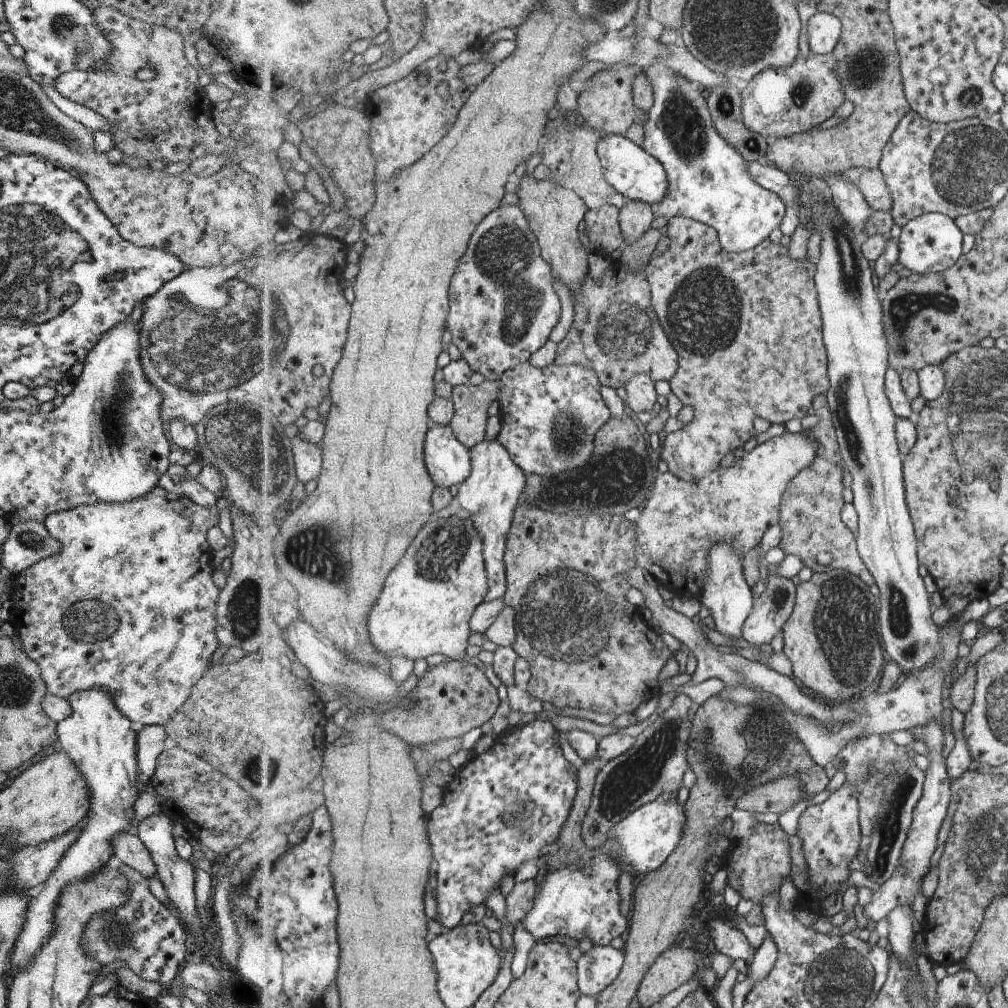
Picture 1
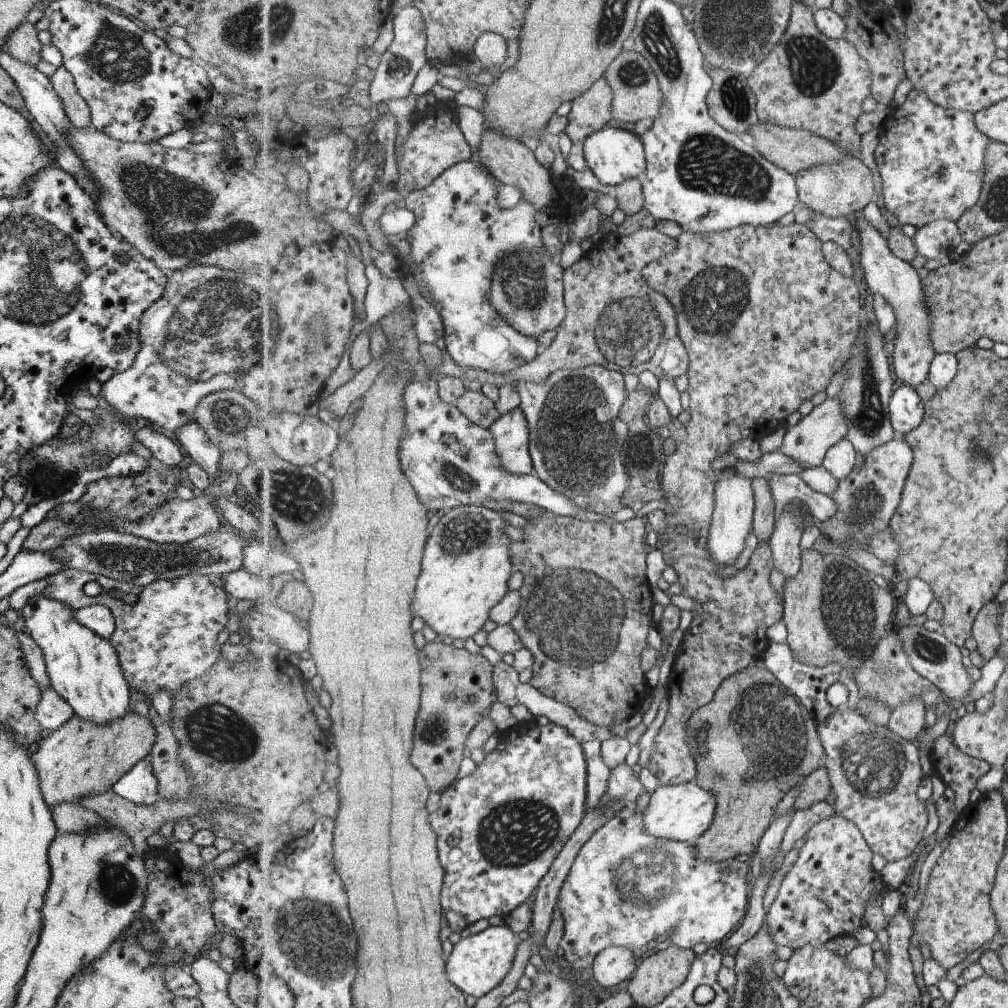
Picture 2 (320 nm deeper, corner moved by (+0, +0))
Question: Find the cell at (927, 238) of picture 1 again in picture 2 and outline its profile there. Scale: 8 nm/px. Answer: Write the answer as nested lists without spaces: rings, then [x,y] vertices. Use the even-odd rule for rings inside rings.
[[[942,219],[927,224],[914,236],[917,253],[927,259],[951,262],[955,248],[963,242],[957,221]]]

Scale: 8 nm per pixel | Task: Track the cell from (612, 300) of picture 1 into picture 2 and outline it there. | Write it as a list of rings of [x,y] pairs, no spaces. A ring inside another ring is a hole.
[[[657,228],[635,234],[607,233],[577,266],[564,272],[563,298],[567,316],[556,328],[557,338],[536,360],[506,376],[481,372],[479,380],[499,384],[516,381],[543,384],[553,372],[601,365],[629,376],[649,370],[657,379],[688,375],[690,355],[678,329],[676,309],[668,297],[653,290],[644,280],[644,269],[654,261],[677,251],[679,241]]]

